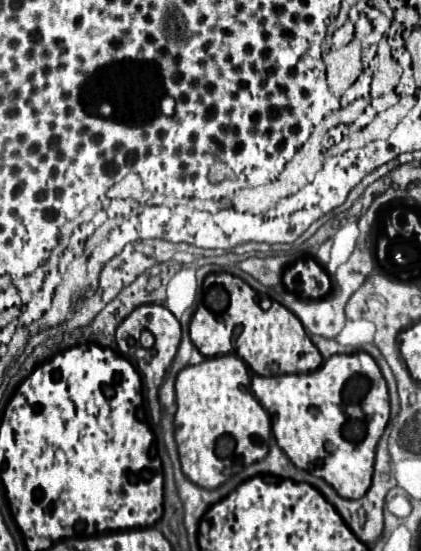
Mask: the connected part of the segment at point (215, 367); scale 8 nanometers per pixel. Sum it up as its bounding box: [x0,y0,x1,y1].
[175,354,271,488]

